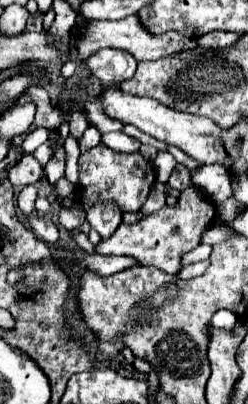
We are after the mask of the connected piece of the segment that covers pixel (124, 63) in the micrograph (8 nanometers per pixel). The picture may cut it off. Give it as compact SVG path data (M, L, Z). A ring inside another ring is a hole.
M100 49L86 59L86 67L92 77L100 79L104 85L122 83L130 79L136 71L136 59L128 55L128 51L116 49Z

